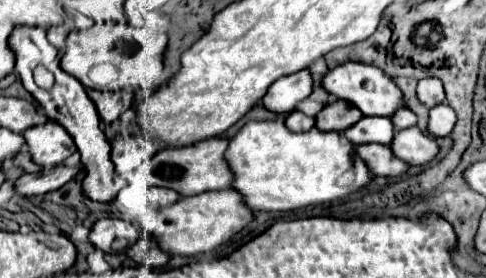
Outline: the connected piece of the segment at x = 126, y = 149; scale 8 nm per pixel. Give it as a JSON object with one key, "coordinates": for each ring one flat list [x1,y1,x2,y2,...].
{"coordinates":[[121,135,111,145,111,161,117,173,129,173,137,169,147,159,147,153,141,151,139,143,131,135]]}

